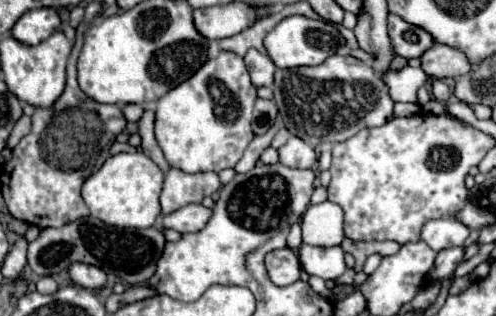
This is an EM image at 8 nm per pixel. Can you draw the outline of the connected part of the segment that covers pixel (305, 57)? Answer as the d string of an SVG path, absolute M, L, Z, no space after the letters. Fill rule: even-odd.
M289 16L281 20L265 38L265 48L269 58L277 68L297 68L297 66L317 66L339 50L339 28L333 22L313 20L307 16Z

